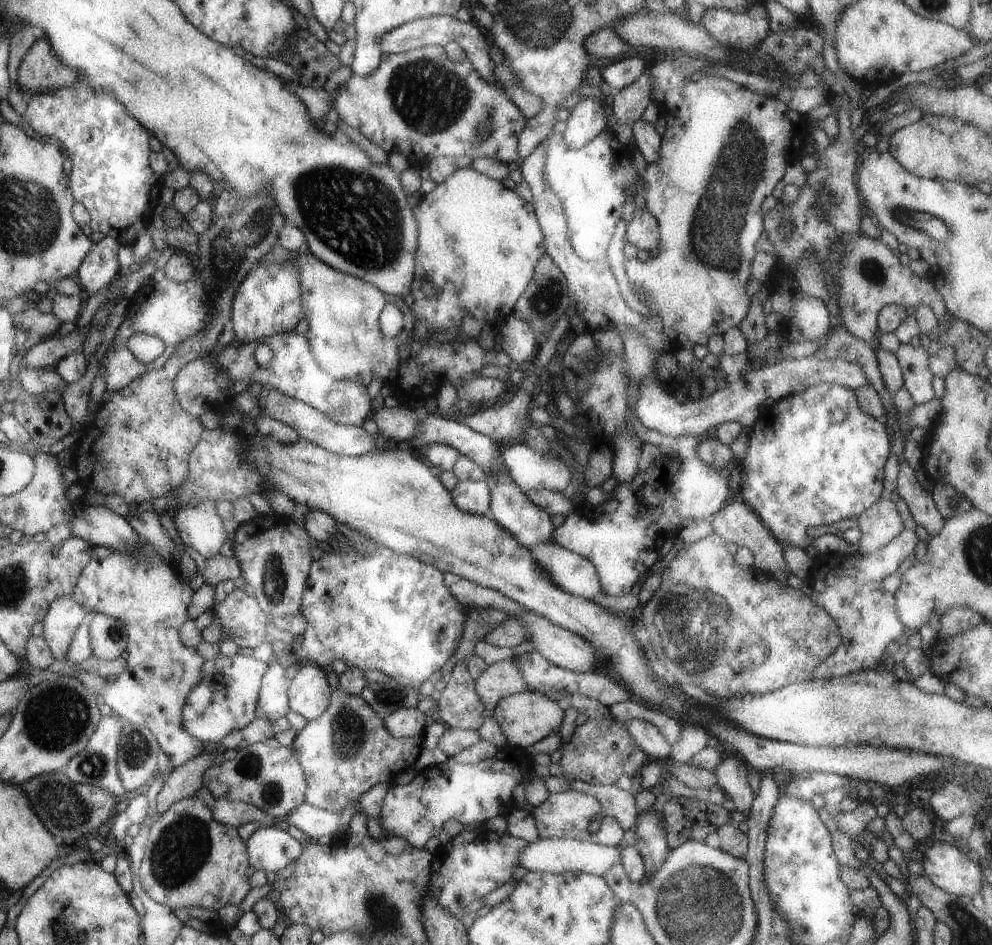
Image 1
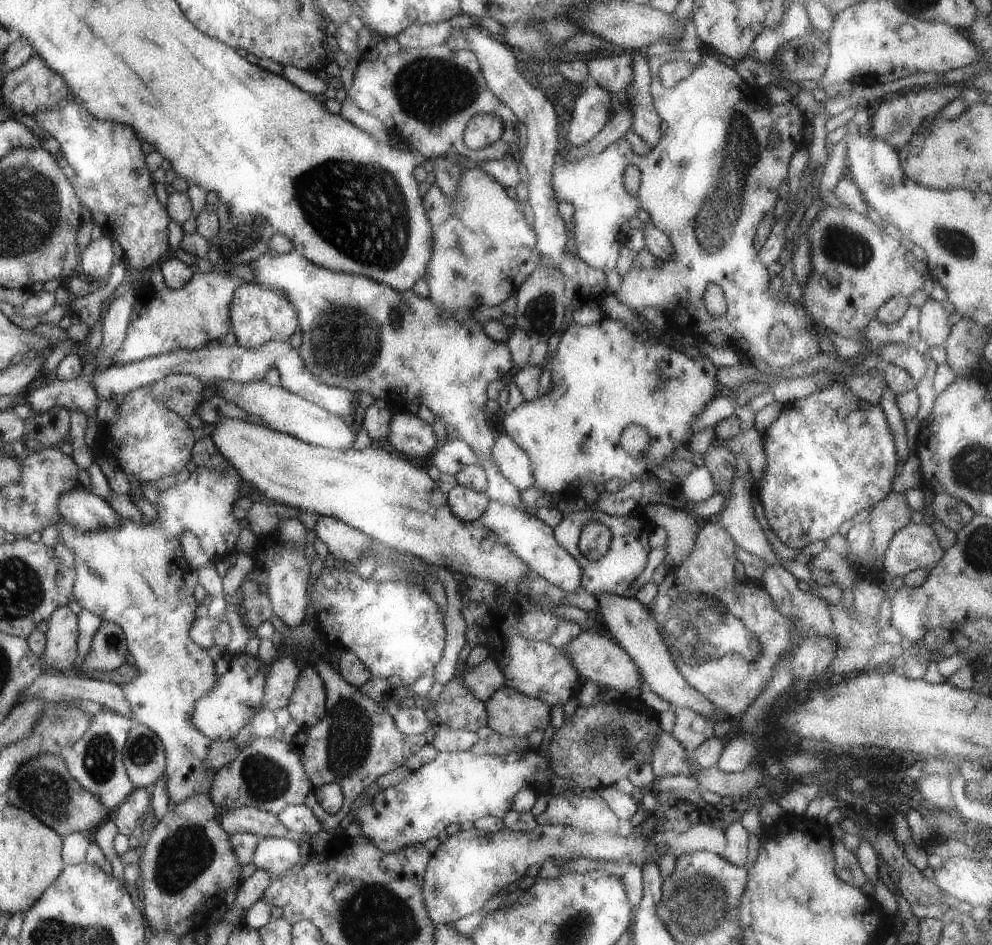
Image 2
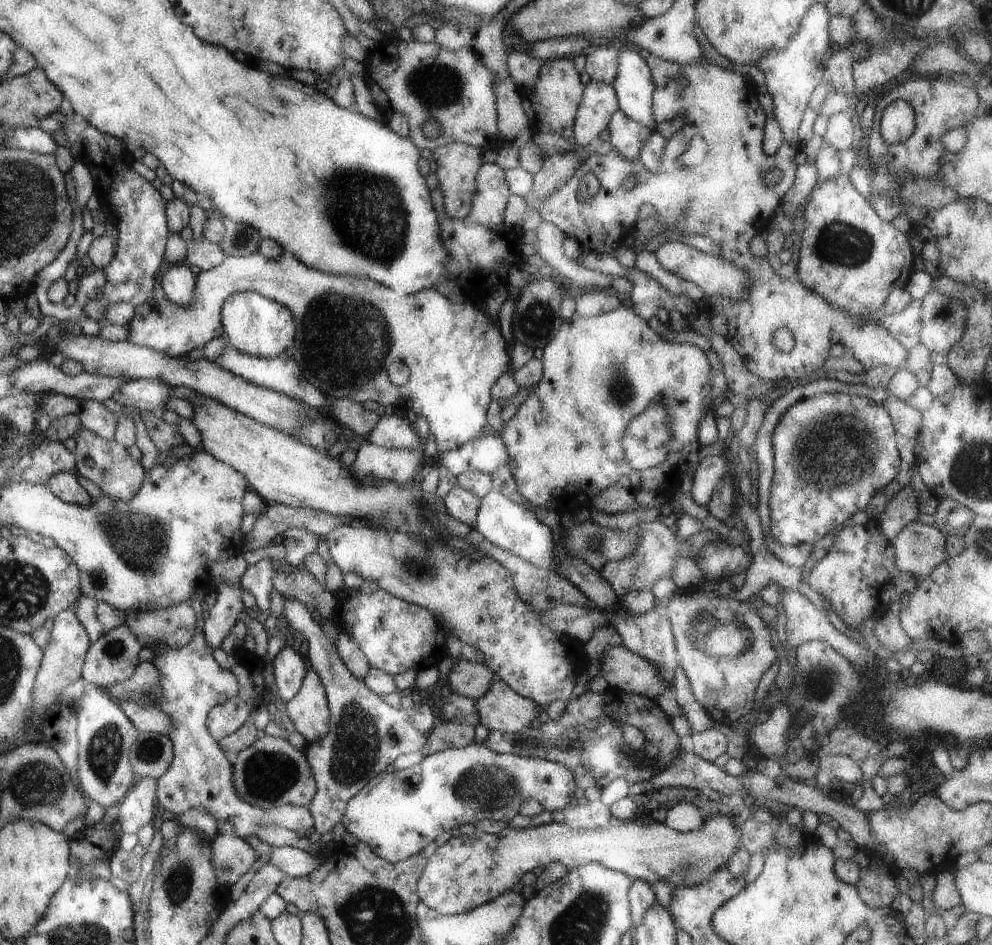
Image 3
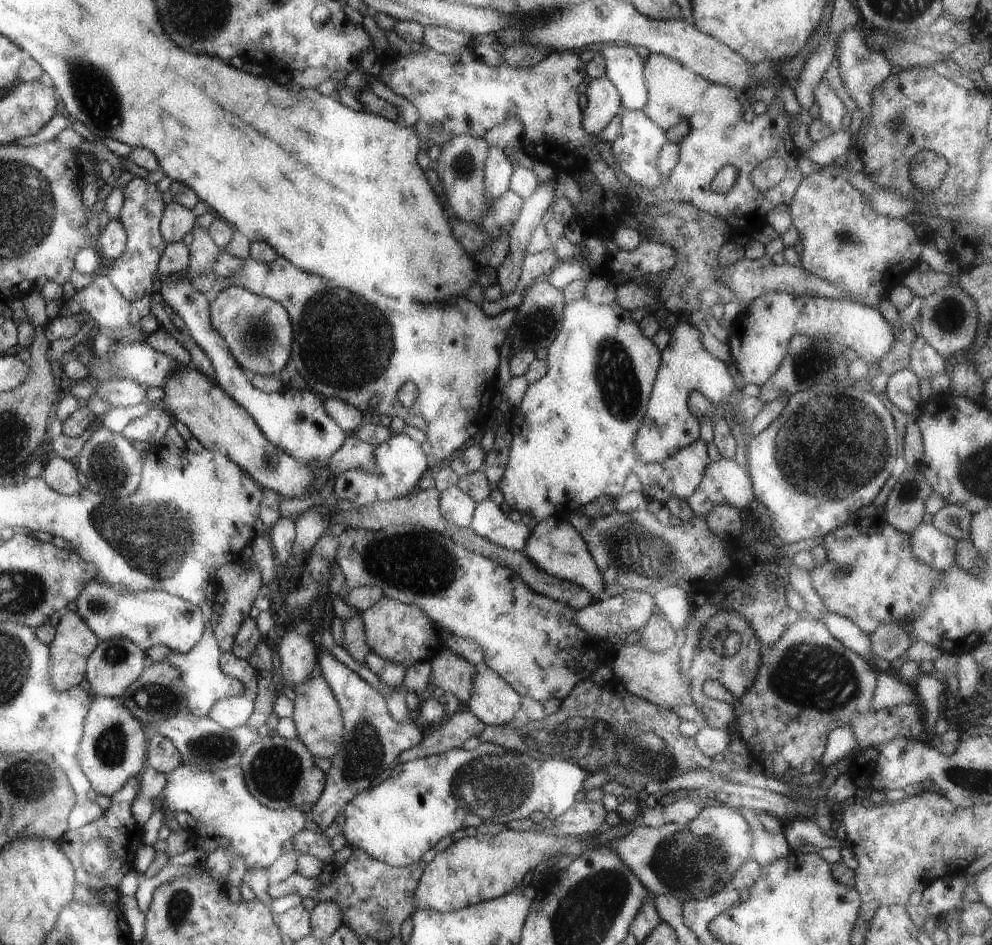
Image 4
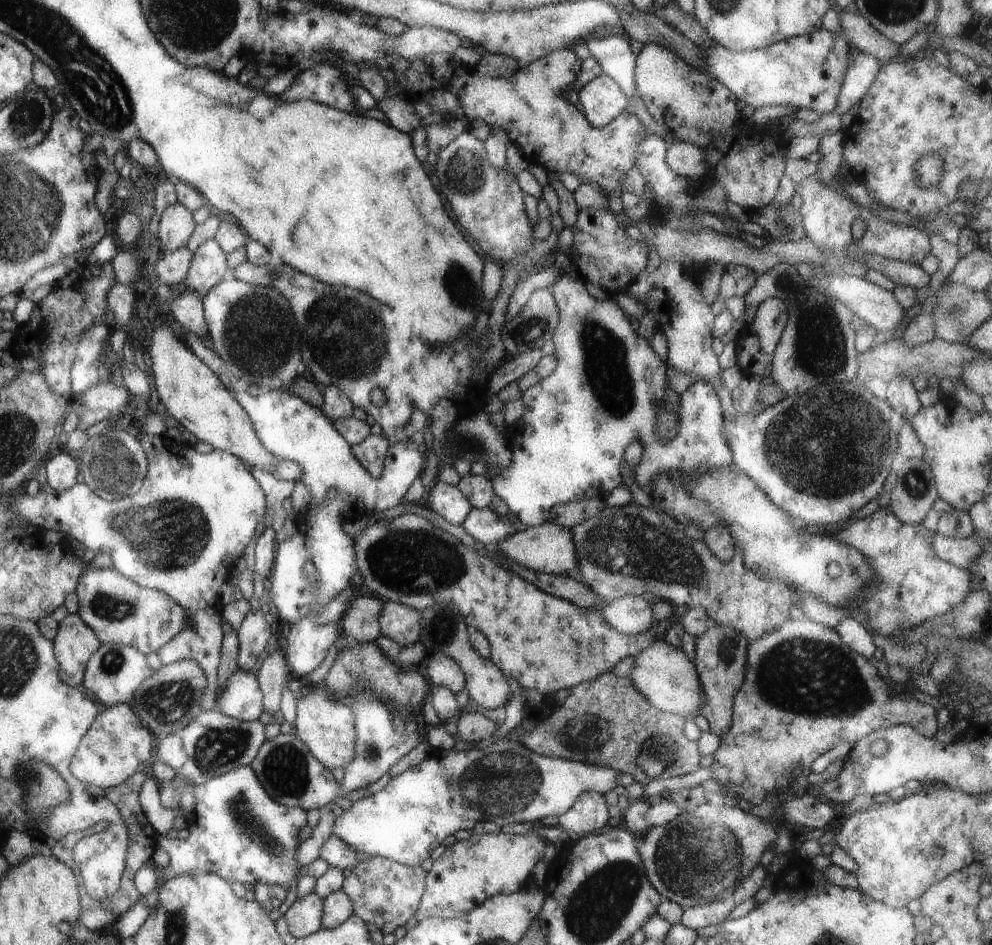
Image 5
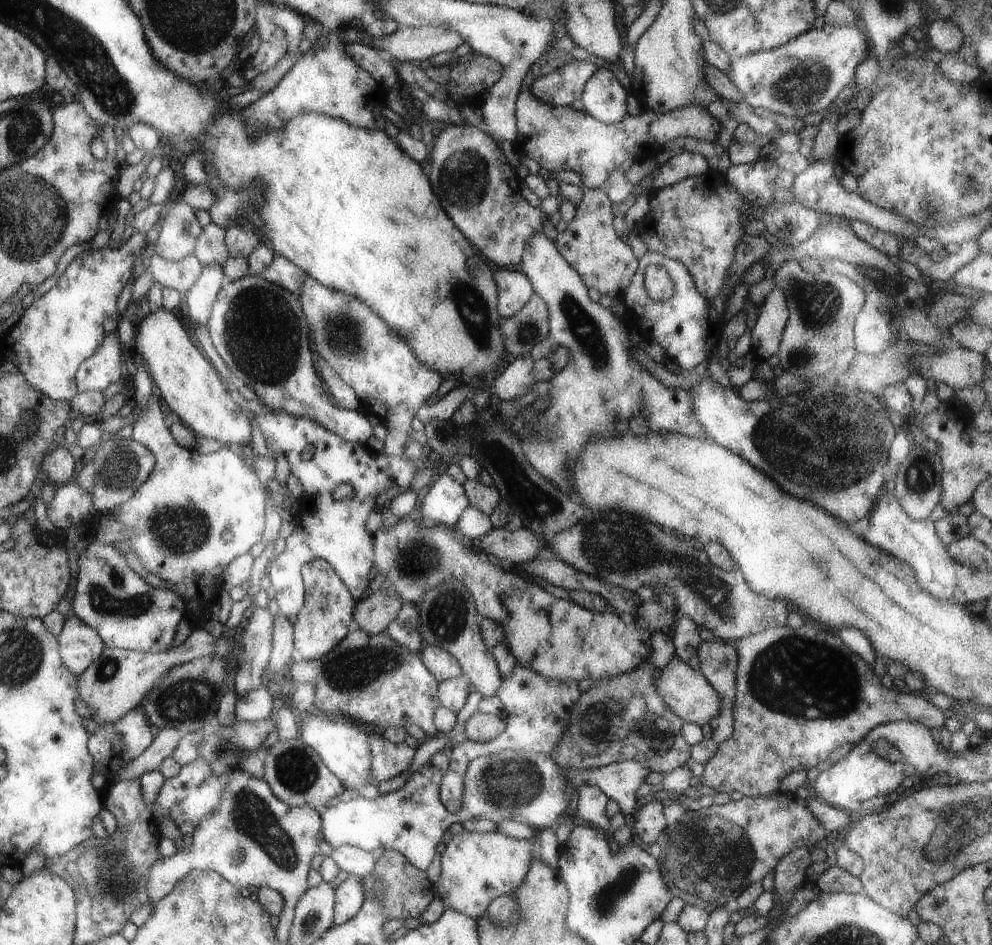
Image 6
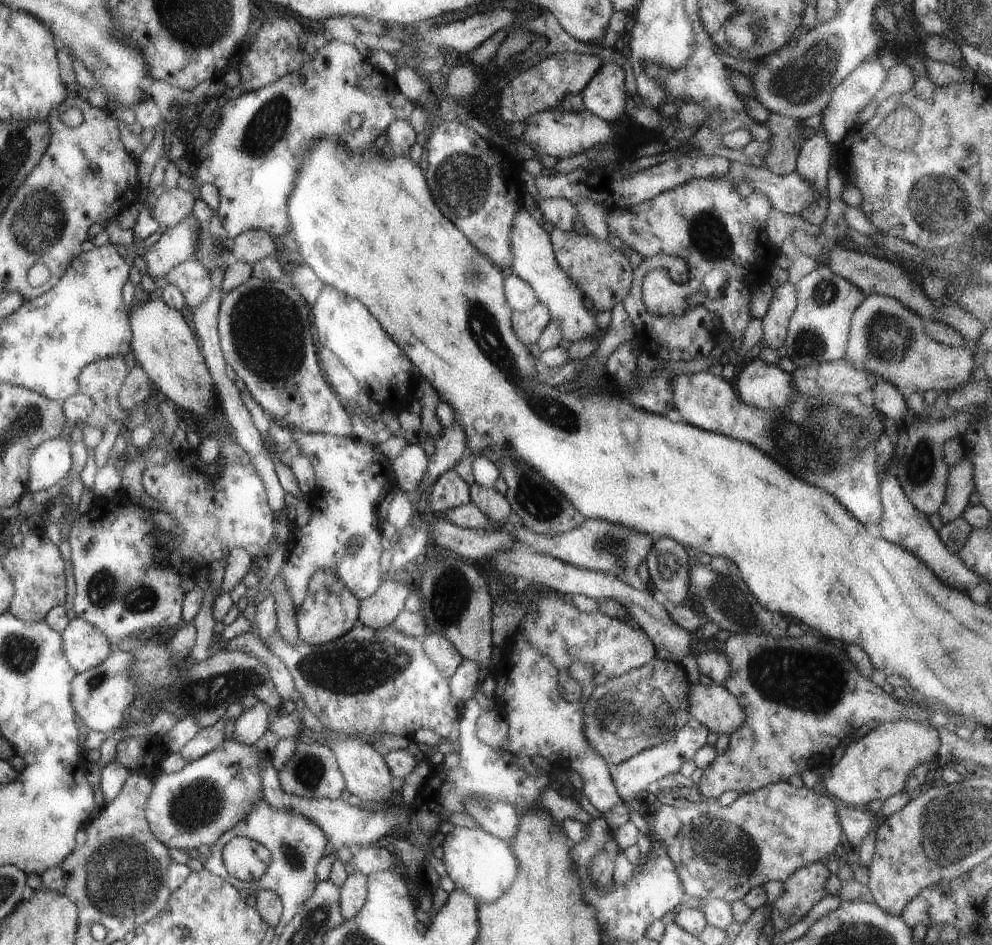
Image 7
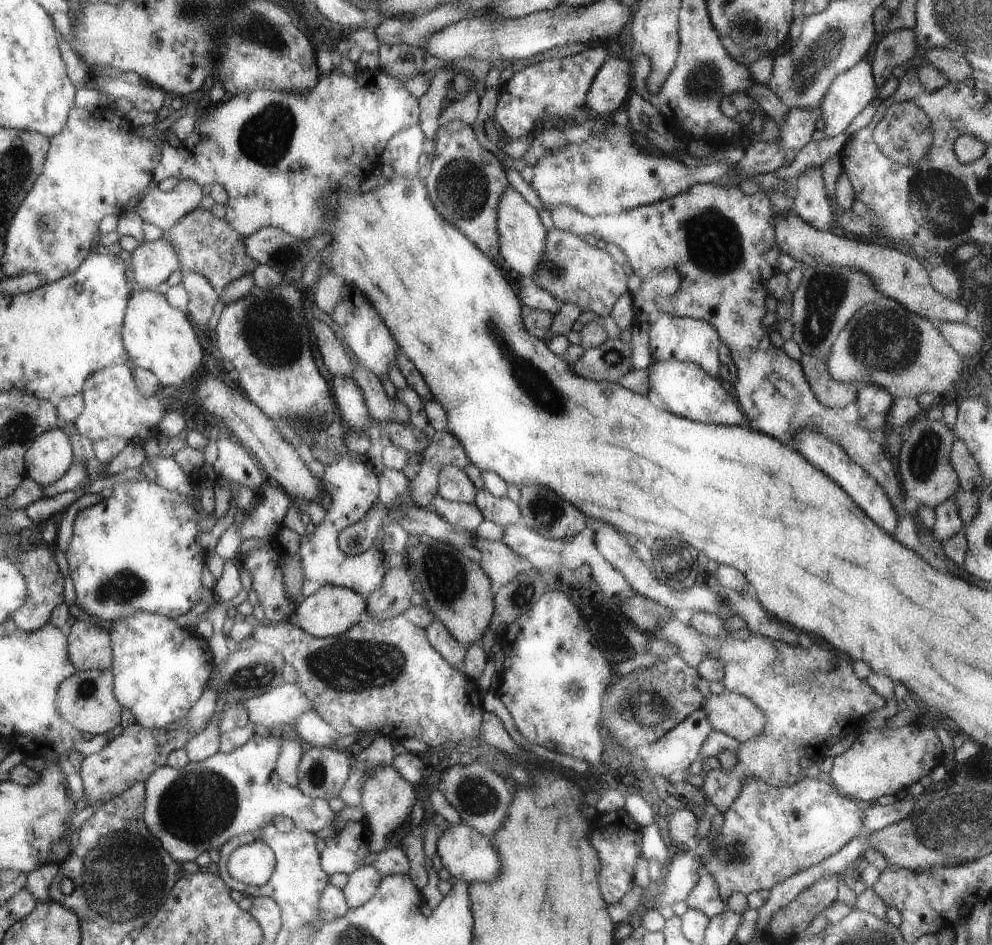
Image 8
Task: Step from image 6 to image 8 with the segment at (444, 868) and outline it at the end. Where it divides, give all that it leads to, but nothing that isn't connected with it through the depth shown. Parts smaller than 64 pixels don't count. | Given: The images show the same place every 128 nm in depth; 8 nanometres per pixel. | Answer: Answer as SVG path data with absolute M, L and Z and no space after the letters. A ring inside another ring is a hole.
M467 823L449 825L436 841L436 852L441 860L442 867L447 870L452 880L471 882L489 882L499 872L499 858L495 850L491 848L491 842L487 836L481 836Z

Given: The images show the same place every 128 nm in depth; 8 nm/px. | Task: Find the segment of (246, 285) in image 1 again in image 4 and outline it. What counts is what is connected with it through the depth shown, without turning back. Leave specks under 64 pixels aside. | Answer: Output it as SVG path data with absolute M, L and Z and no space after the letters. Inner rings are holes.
M227 286L208 302L211 326L223 338L231 358L241 366L248 379L251 374L275 374L279 377L291 350L291 326L281 304L263 298L239 286Z

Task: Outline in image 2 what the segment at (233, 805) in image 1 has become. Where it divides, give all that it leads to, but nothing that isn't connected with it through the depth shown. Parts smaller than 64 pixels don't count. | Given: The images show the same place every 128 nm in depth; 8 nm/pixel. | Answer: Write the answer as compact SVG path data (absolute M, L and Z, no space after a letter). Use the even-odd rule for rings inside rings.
M240 806L223 810L217 816L220 827L228 834L251 833L256 837L282 838L299 842L300 834L285 828L276 815L255 807Z

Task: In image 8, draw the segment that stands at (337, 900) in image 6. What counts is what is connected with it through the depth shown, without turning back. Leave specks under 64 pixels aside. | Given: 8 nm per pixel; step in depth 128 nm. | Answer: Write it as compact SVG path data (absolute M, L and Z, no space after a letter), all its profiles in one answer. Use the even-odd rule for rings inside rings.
M365 862L348 874L347 882L341 890L348 909L357 909L367 902L379 886L383 875L374 866Z

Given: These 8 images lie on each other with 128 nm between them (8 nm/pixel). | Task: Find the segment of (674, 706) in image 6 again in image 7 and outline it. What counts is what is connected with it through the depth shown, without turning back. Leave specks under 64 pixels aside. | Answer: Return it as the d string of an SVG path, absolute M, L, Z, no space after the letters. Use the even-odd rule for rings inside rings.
M699 682L689 683L686 705L691 719L698 720L707 730L718 735L734 733L744 721L744 712L740 709L739 701L732 696L722 684L701 685Z

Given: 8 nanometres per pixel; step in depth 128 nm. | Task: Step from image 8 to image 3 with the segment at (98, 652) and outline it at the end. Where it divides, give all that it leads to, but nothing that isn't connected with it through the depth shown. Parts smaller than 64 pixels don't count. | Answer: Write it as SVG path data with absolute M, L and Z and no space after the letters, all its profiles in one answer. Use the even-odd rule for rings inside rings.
M63 609L52 620L53 627L50 637L47 644L42 648L42 659L31 689L34 715L40 715L51 703L55 702L58 694L67 685L73 684L81 676L80 668L82 667L84 654L91 644L73 611Z

